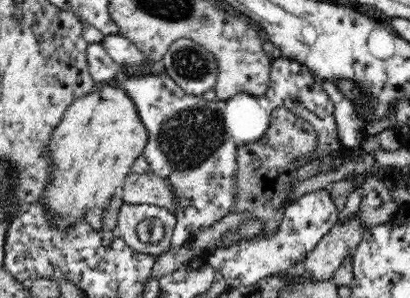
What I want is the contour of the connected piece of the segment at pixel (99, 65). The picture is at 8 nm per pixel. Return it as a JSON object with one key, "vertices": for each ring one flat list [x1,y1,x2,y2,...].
{"vertices":[[102,43,88,44,86,53,89,74,96,83,110,84,120,79,124,71,107,54]]}

